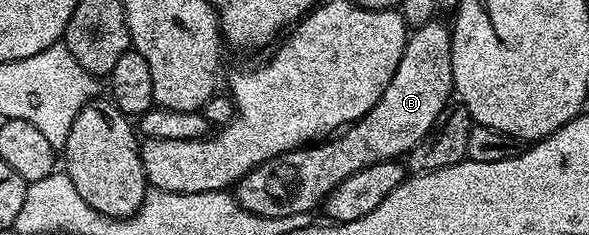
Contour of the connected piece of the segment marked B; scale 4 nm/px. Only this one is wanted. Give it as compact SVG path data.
M441 19L416 26L408 34L405 54L399 59L399 67L395 67L395 75L391 75L391 83L387 83L387 91L383 91L379 103L375 103L367 115L320 143L292 149L290 153L267 159L267 163L259 163L259 167L247 171L235 186L237 202L255 215L312 214L313 209L320 210L327 195L331 195L343 179L355 175L355 171L363 171L363 167L380 161L404 158L415 143L431 131L435 119L439 119L454 96L452 46L450 26L446 22L444 25Z

